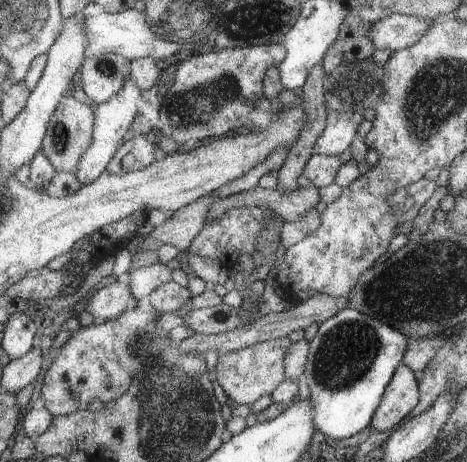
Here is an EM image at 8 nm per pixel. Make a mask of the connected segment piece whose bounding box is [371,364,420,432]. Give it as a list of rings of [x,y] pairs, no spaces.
[[[402,364],[383,394],[379,408],[372,417],[371,426],[380,432],[394,430],[418,402],[420,396],[414,371]]]

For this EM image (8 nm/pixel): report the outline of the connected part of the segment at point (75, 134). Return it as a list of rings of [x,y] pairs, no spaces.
[[[69,94],[62,98],[61,104],[51,118],[47,134],[43,140],[43,153],[53,164],[57,175],[74,173],[78,170],[80,157],[88,150],[93,141],[95,125],[94,106],[87,105]]]

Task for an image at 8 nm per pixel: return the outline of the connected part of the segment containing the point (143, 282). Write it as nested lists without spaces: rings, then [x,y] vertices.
[[[162,263],[132,269],[129,272],[130,283],[128,285],[132,299],[138,302],[154,292],[162,283],[172,280],[172,271]]]

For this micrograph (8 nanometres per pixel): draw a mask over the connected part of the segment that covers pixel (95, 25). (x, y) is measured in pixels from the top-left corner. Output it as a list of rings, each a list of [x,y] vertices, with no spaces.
[[[134,8],[122,10],[118,13],[102,13],[95,17],[85,18],[87,28],[87,50],[85,58],[114,53],[125,58],[128,62],[142,57],[150,57],[154,60],[166,58],[178,50],[182,50],[185,43],[177,43],[158,34],[148,22],[147,14]]]

